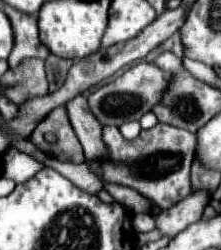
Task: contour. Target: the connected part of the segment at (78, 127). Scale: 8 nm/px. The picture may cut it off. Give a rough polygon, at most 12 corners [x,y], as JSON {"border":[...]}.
{"border":[[85,96],[65,108],[85,156],[99,156],[103,126]]}

